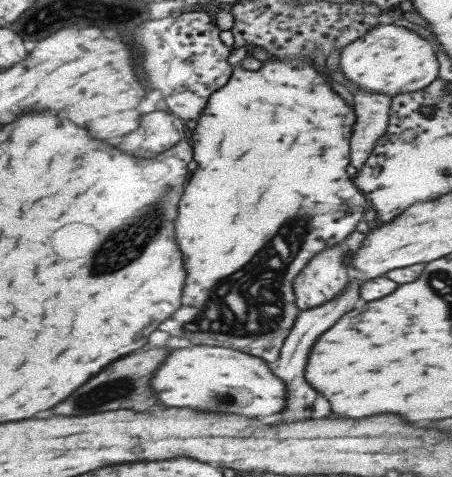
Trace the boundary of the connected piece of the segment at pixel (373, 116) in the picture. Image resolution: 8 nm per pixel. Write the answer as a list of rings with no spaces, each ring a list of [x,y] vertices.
[[[351,90],[353,92],[353,114],[355,114],[355,128],[349,142],[349,160],[351,166],[359,172],[369,158],[369,152],[373,150],[375,142],[383,136],[387,130],[389,120],[389,104],[391,98],[383,94],[371,94],[363,90]]]

